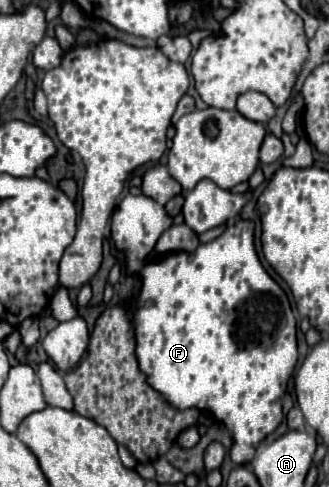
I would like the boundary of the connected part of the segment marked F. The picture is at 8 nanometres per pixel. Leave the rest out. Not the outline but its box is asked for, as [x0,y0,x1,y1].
[111,196,299,464]

